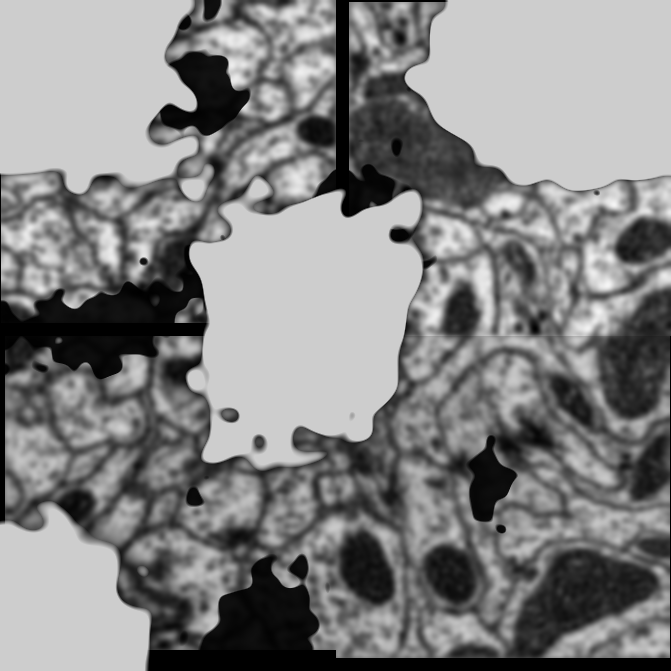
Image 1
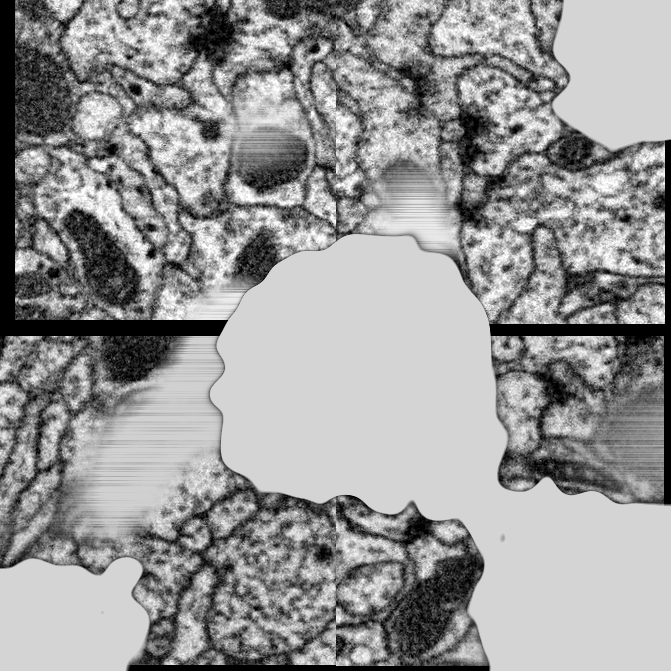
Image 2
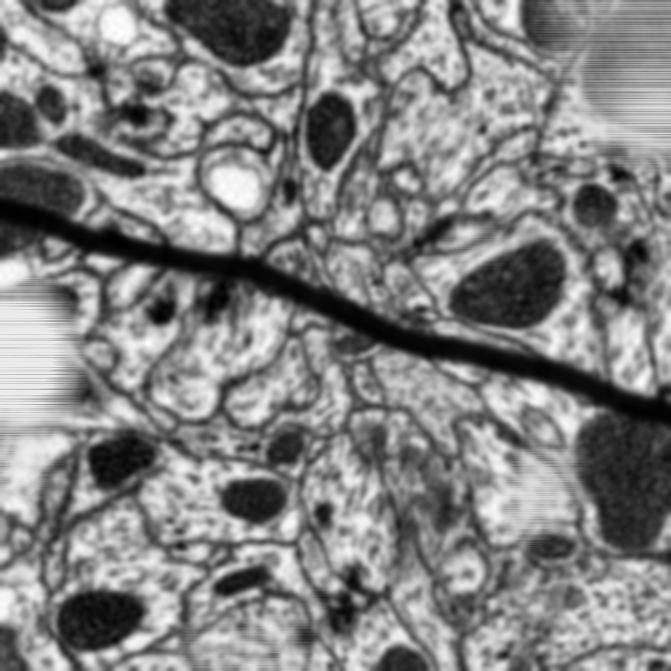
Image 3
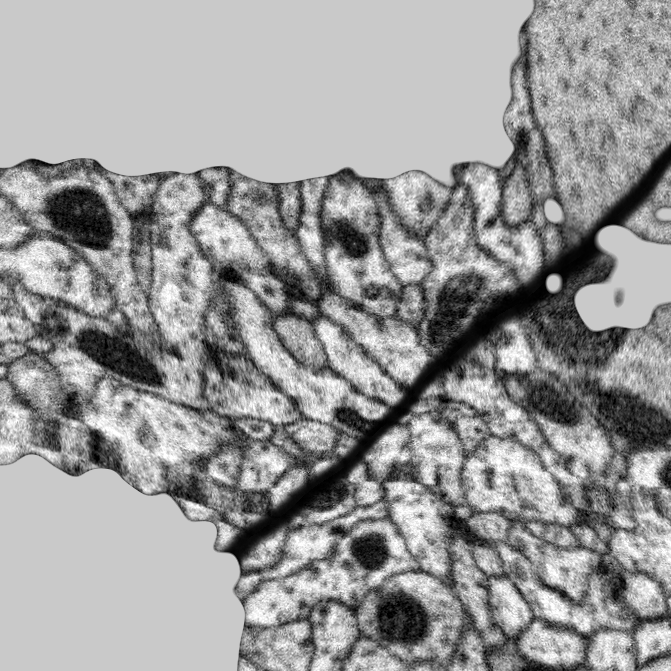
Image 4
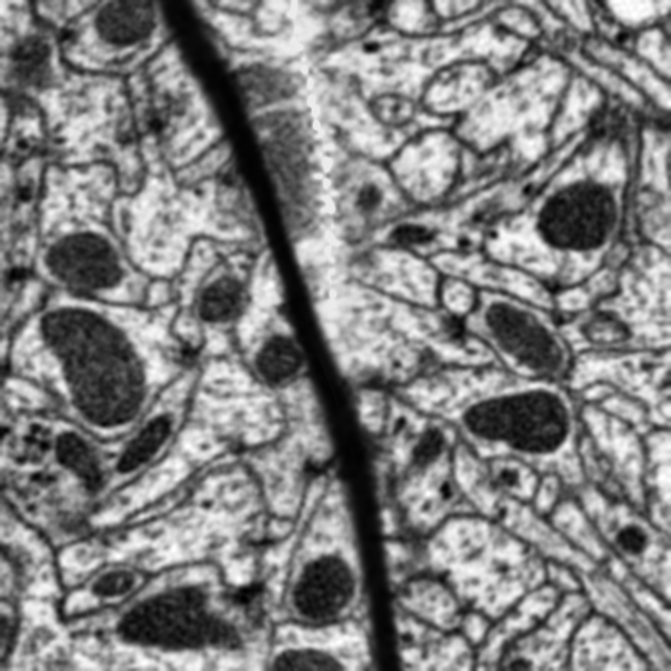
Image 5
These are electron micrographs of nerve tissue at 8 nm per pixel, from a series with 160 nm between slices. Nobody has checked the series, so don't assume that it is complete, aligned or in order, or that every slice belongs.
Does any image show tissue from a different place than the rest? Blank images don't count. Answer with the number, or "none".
4

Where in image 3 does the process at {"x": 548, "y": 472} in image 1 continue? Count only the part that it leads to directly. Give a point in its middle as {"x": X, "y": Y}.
{"x": 508, "y": 479}

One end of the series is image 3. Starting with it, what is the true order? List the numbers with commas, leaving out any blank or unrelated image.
3, 2, 5, 1

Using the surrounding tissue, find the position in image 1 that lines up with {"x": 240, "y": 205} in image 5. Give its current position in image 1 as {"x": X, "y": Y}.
{"x": 501, "y": 189}

